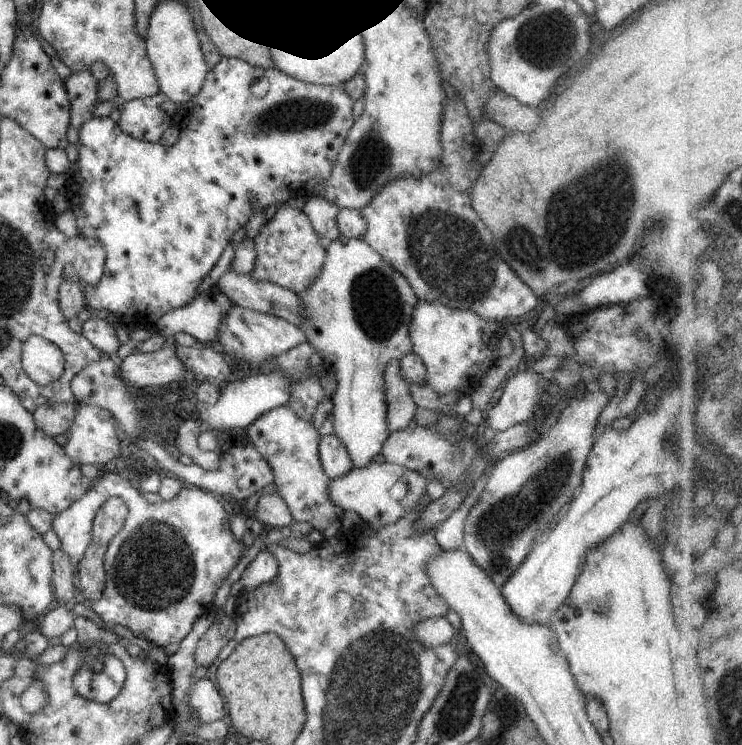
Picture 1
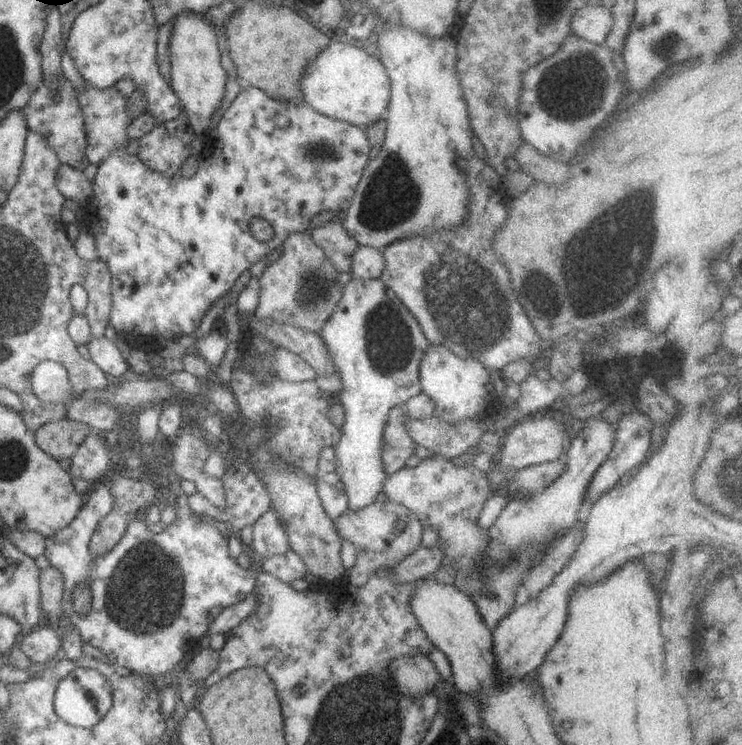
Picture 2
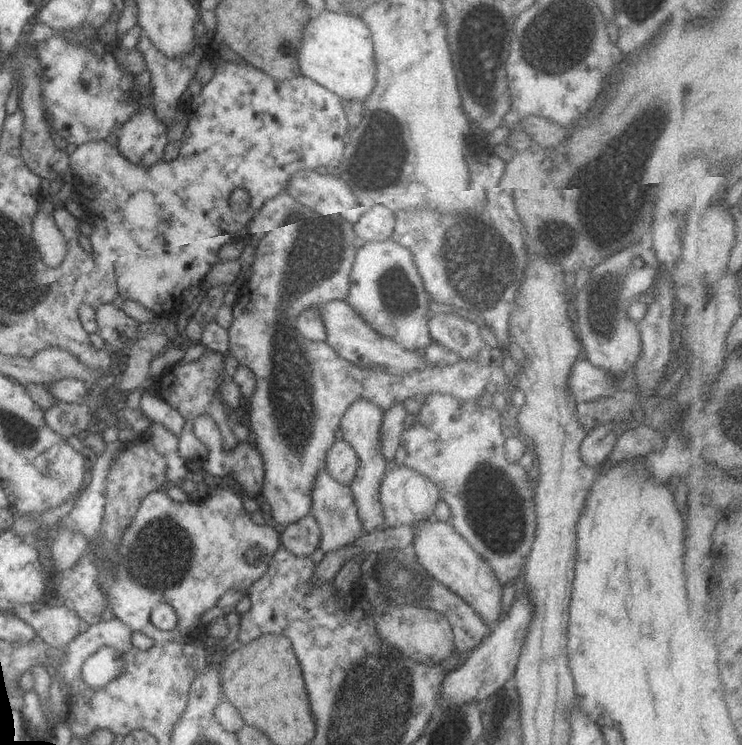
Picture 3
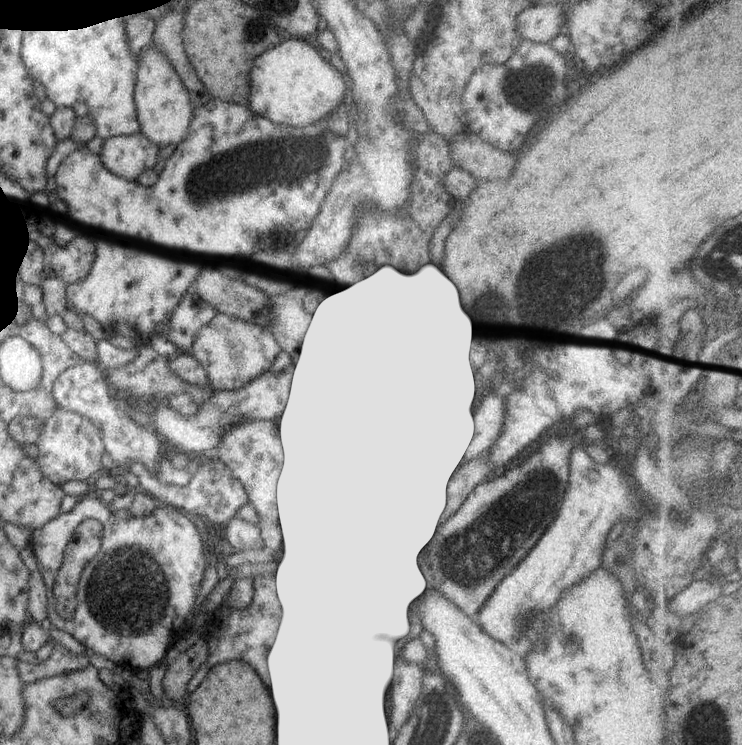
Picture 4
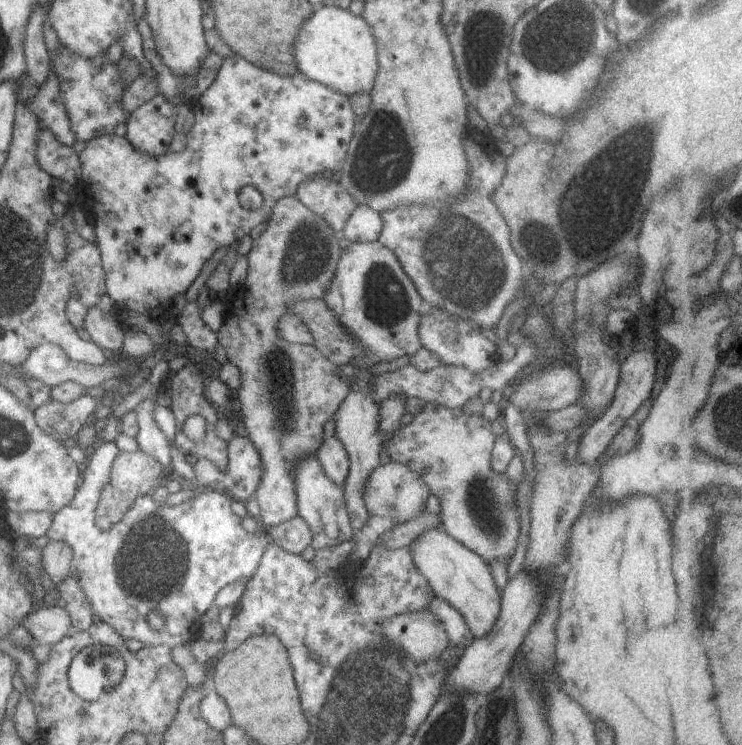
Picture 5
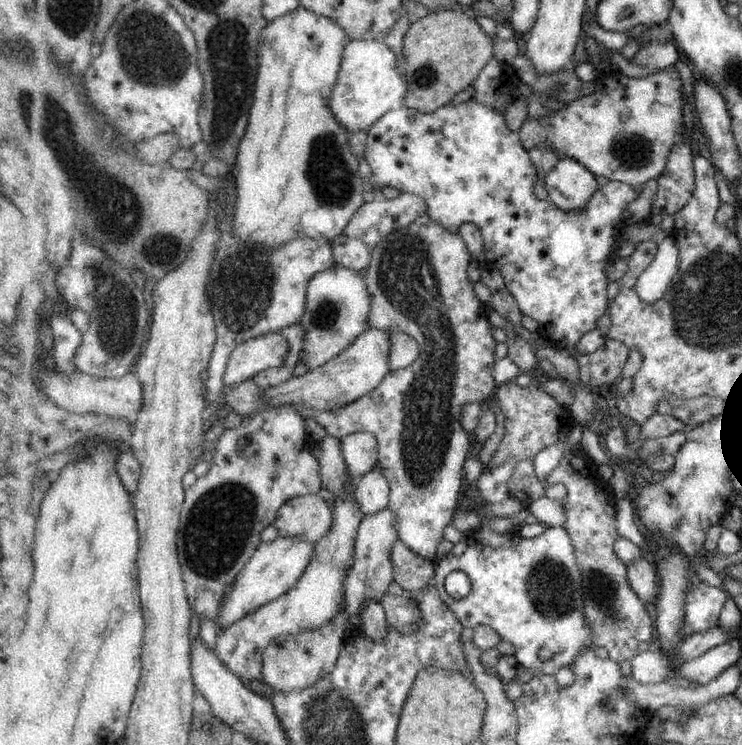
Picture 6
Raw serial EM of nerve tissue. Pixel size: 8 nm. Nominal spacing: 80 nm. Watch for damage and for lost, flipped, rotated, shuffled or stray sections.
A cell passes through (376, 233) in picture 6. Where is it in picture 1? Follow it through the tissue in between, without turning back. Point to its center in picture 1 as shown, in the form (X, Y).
(322, 215)

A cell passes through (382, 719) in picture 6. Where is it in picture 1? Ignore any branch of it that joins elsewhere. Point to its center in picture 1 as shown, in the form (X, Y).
(347, 611)

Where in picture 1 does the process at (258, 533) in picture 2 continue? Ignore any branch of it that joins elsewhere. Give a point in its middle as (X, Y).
(271, 511)

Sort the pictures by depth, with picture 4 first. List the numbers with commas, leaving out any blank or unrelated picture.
4, 1, 2, 5, 3, 6

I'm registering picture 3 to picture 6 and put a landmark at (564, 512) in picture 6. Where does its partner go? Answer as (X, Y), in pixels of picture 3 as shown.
(151, 476)

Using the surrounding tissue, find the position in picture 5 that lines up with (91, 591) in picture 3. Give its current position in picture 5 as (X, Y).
(82, 592)

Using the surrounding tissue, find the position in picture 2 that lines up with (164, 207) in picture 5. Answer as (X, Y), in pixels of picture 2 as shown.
(176, 235)

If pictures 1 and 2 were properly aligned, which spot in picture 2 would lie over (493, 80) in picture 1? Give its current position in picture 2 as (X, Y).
(511, 126)

